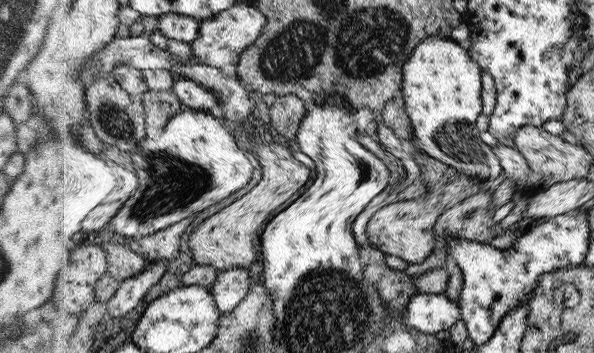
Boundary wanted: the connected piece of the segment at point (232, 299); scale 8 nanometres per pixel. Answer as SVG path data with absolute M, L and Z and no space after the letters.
M246 267L220 272L212 291L215 294L215 300L219 302L221 315L233 312L249 295L251 279L253 279L251 271Z

